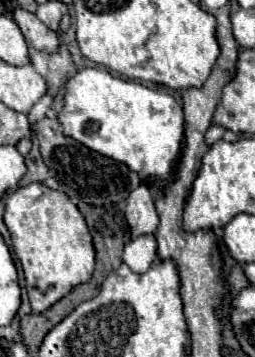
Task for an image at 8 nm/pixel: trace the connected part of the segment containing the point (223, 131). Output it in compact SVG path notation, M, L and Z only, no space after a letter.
M211 126L207 132L205 132L205 142L211 146L211 144L215 144L215 142L219 142L219 140L227 140L227 142L235 142L239 136L235 134L235 132L231 132L231 130L227 130L227 128L223 128L223 126Z

